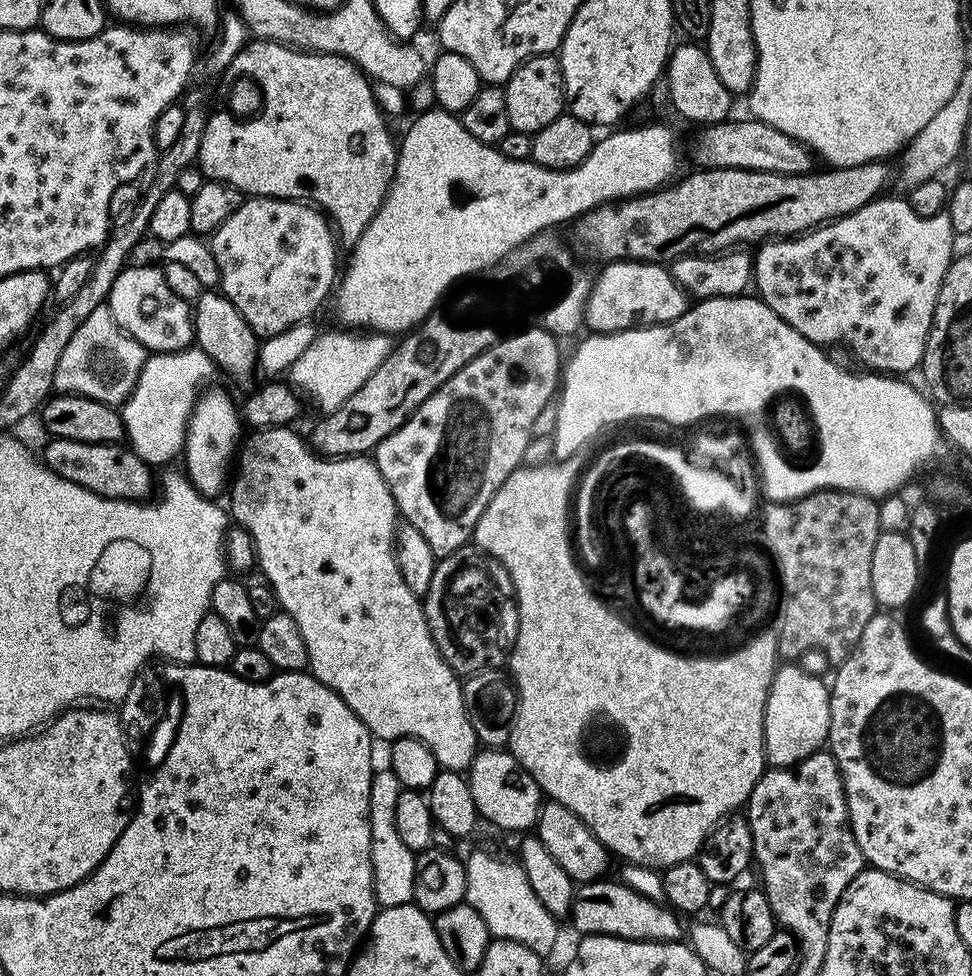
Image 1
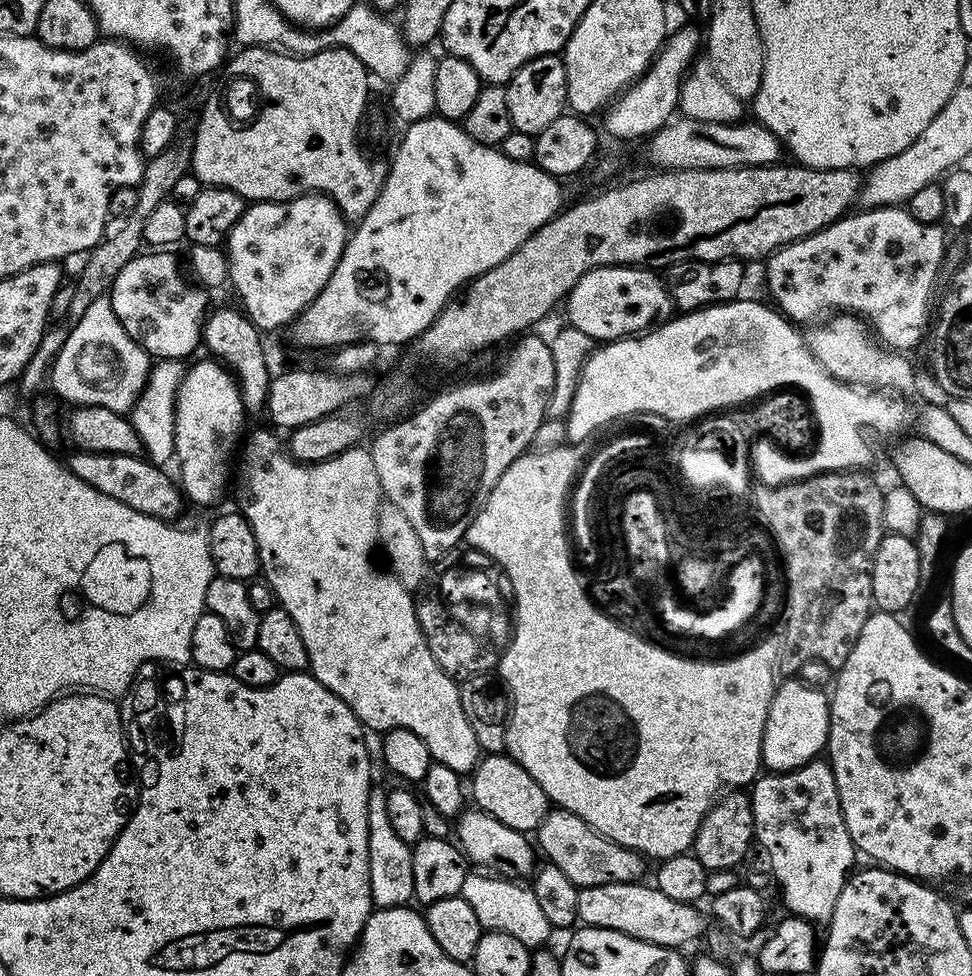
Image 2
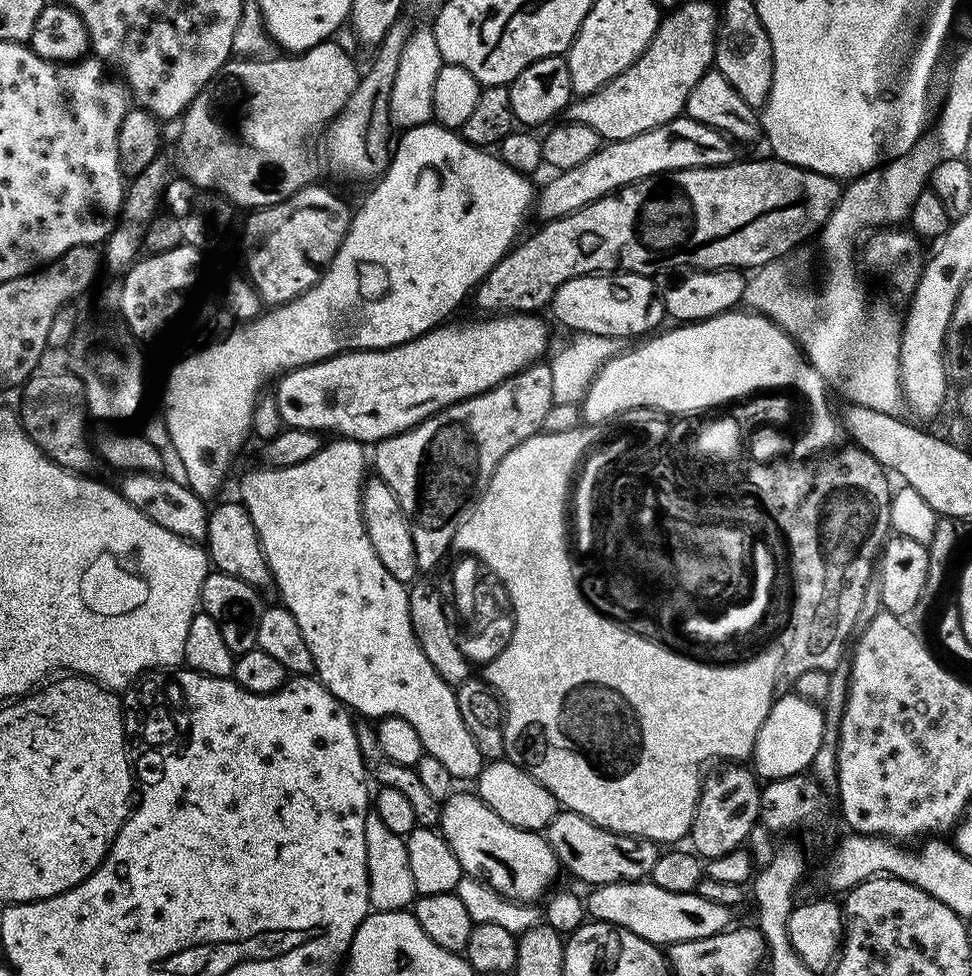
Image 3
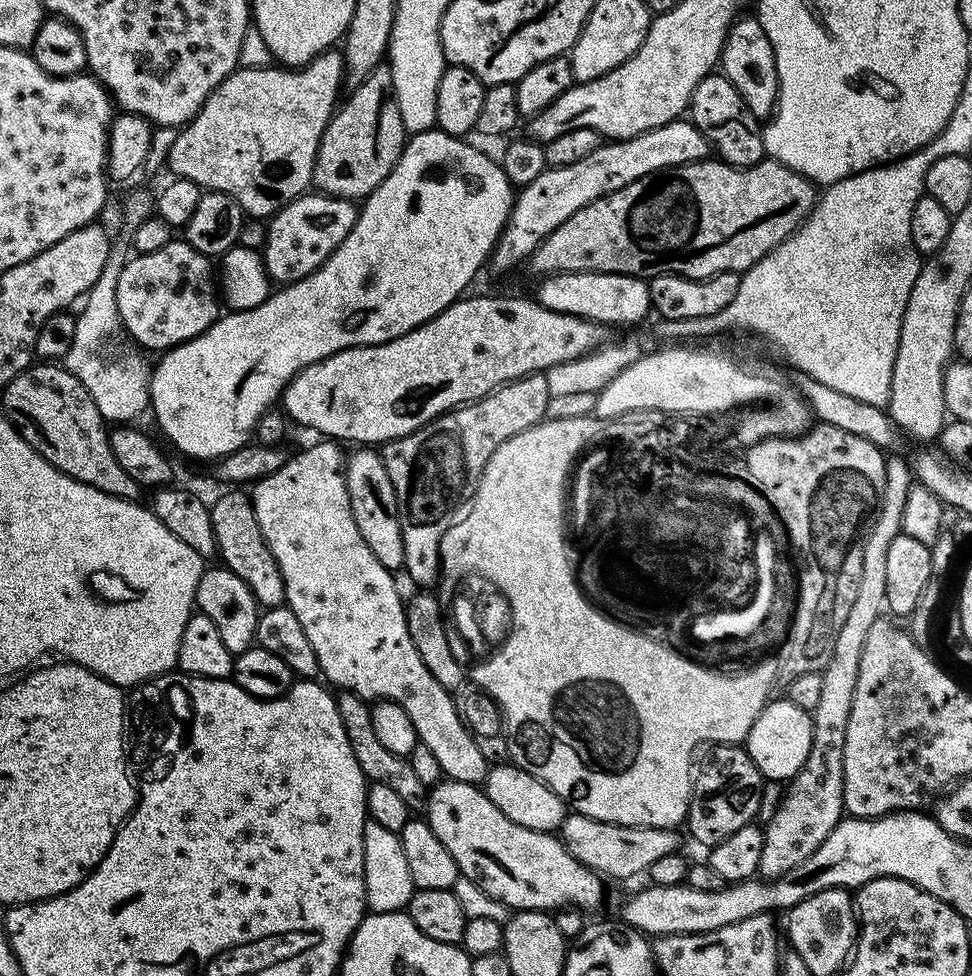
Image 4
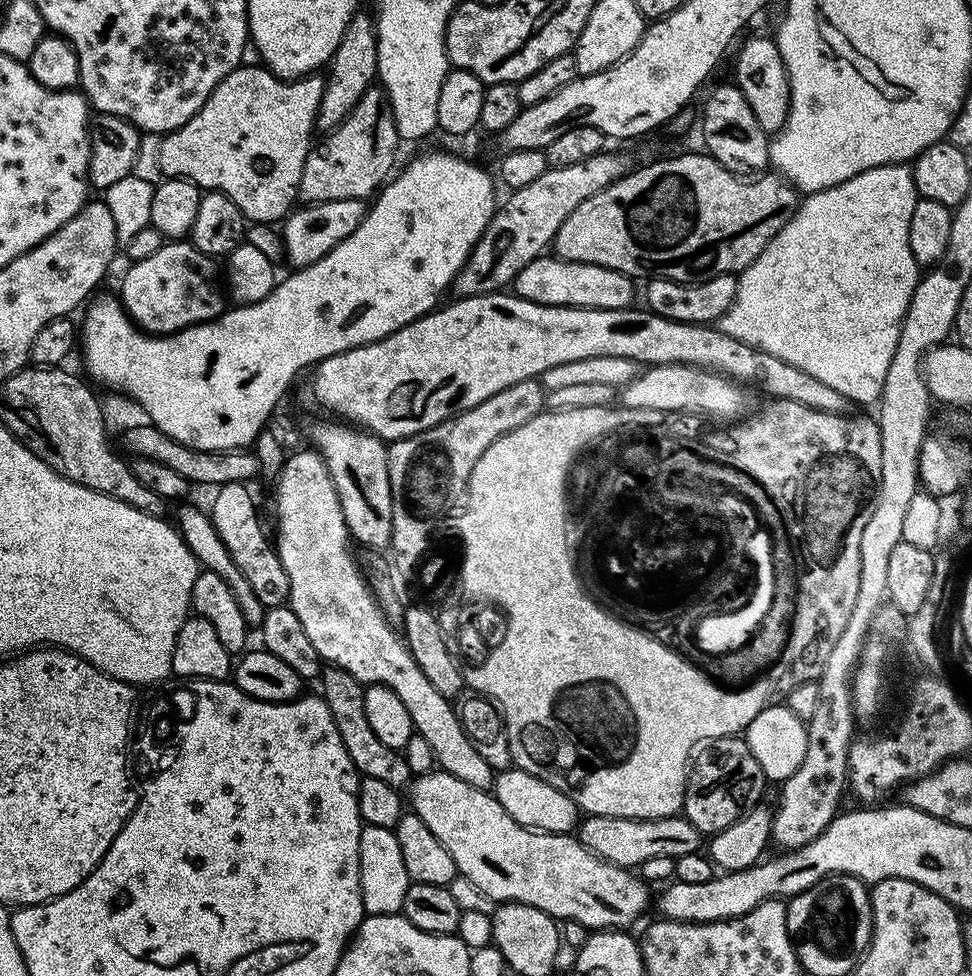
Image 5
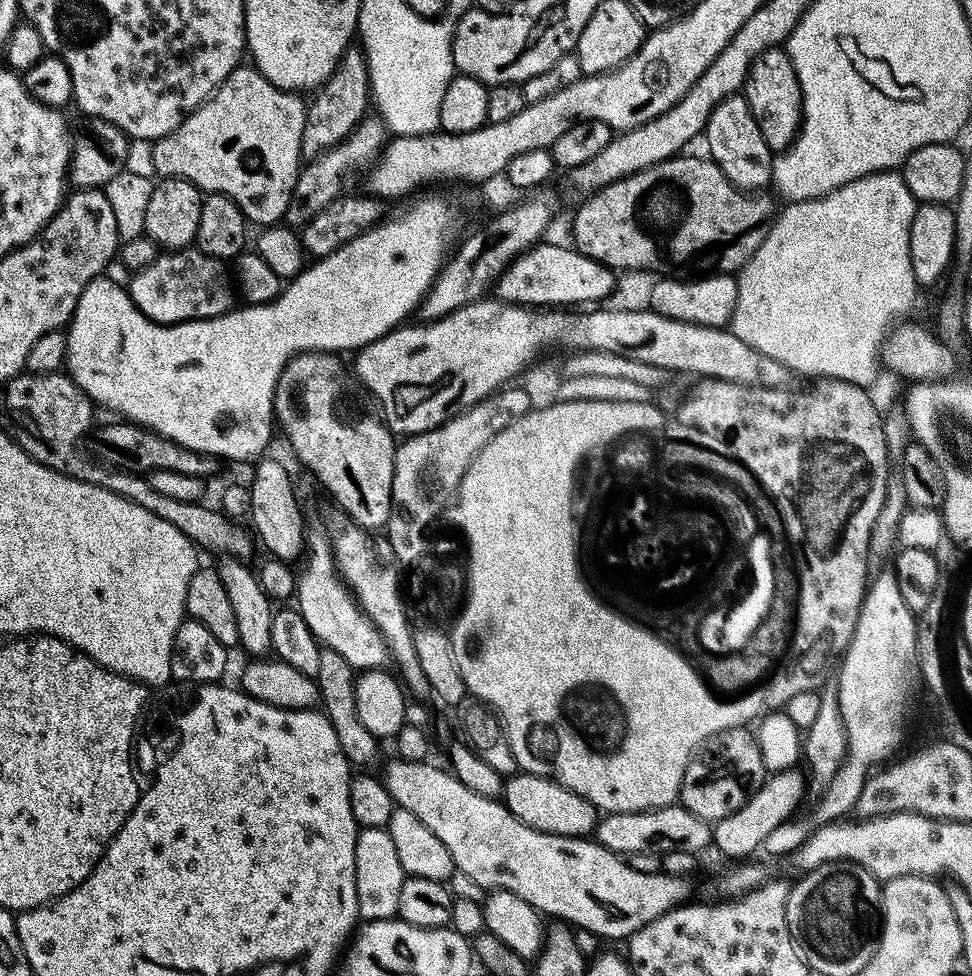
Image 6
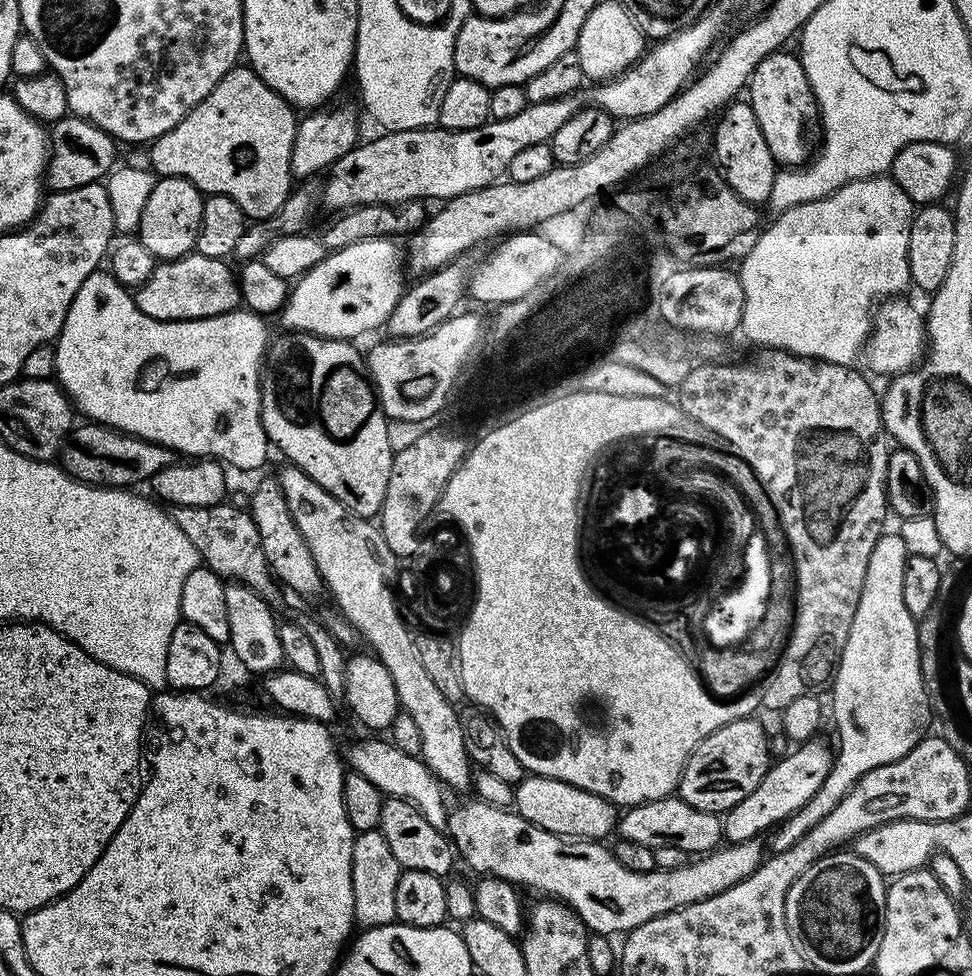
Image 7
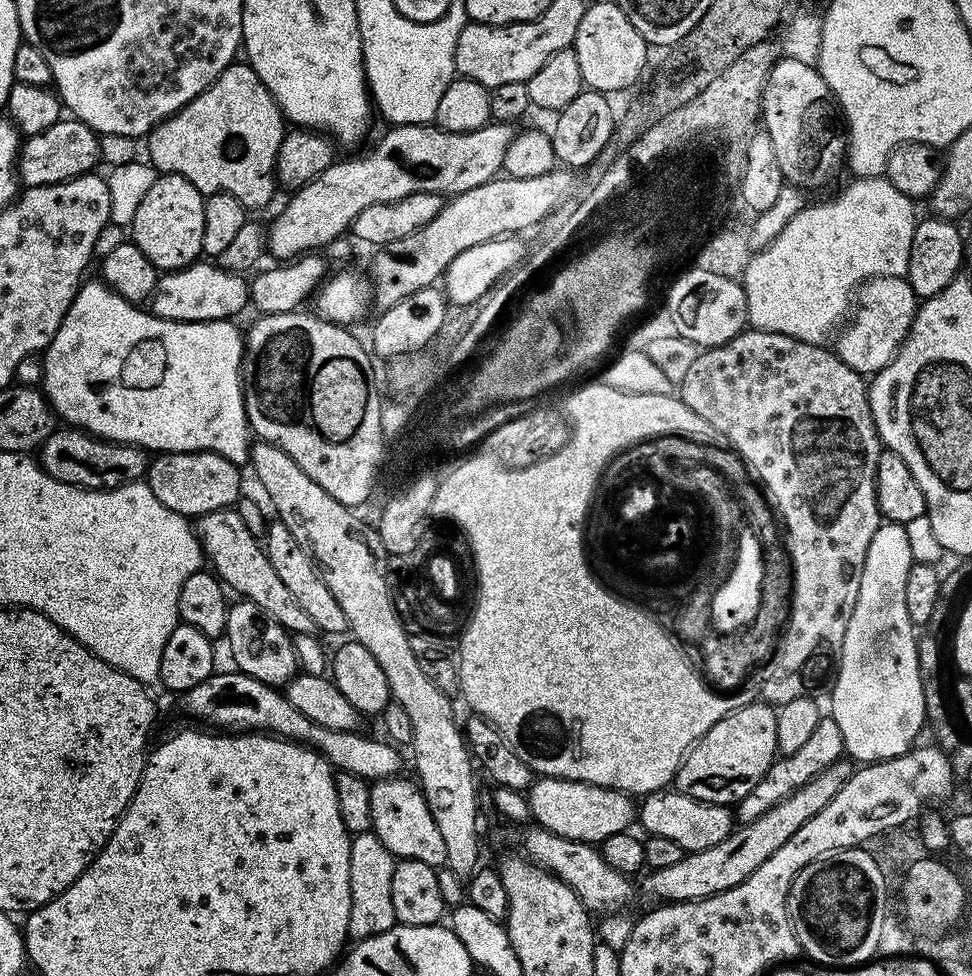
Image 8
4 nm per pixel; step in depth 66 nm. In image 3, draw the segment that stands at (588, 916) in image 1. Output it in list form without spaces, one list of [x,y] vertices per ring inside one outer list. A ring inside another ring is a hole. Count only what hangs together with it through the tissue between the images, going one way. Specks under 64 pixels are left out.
[[[625,882],[602,884],[589,892],[592,893],[586,896],[586,912],[592,920],[617,924],[657,946],[690,942],[694,938],[710,938],[733,923],[733,909],[729,905],[710,902],[710,898],[702,898],[695,891],[670,894],[670,890],[662,890],[662,886],[654,886],[651,882]]]

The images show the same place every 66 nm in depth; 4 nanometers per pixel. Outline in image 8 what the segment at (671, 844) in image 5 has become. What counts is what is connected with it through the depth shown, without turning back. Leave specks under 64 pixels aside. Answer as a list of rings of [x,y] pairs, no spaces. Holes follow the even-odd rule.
[[[661,790],[648,793],[639,801],[638,824],[645,828],[645,833],[648,836],[661,836],[678,842],[678,846],[682,846],[685,853],[701,852],[702,850],[710,850],[710,846],[718,846],[718,842],[722,842],[733,832],[734,812],[731,807],[723,804],[707,804],[675,790]]]

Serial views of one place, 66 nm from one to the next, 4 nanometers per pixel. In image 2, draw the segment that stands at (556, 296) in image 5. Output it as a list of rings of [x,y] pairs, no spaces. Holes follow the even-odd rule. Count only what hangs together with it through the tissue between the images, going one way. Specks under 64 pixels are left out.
[[[639,266],[590,270],[585,276],[578,278],[566,297],[567,304],[567,323],[588,334],[593,342],[611,342],[643,334],[657,322],[671,317],[674,312],[674,305],[668,297],[668,287],[664,285],[663,279],[655,271]]]

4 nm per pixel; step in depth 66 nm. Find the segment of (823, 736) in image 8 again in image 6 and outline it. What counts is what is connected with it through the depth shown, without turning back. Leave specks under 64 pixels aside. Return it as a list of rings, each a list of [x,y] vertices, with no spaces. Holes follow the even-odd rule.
[[[799,767],[787,768],[781,772],[771,773],[765,779],[764,784],[758,789],[755,794],[745,802],[742,807],[734,814],[726,814],[726,818],[715,821],[712,824],[712,844],[724,856],[729,856],[729,861],[740,862],[745,858],[752,858],[754,854],[757,855],[761,851],[763,842],[773,830],[777,829],[781,824],[786,823],[788,820],[793,819],[796,807],[800,804],[800,799],[803,798],[804,792],[806,793],[806,776]]]

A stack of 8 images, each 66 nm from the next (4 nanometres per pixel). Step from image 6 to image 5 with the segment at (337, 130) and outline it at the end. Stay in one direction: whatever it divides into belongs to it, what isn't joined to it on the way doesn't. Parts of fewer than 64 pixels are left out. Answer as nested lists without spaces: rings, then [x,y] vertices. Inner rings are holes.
[[[364,10],[357,11],[350,23],[346,26],[346,34],[342,34],[342,42],[338,42],[338,50],[334,50],[332,59],[326,65],[326,77],[322,102],[318,104],[316,126],[321,133],[327,134],[354,110],[358,98],[367,88],[377,83],[378,77],[378,38],[376,37],[376,21]]]

